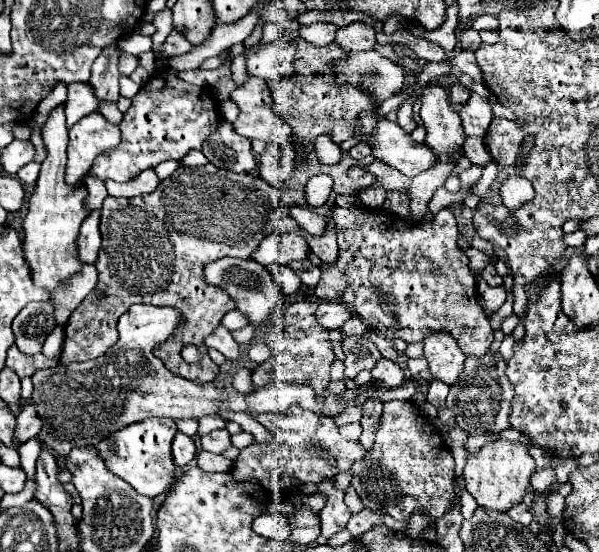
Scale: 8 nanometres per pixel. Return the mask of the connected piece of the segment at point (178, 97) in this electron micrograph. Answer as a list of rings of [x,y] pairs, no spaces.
[[[167,68],[153,76],[133,98],[131,108],[119,124],[121,142],[111,152],[103,152],[89,168],[89,176],[101,182],[127,182],[147,168],[155,168],[165,160],[181,160],[191,148],[201,150],[203,140],[217,128],[219,108],[211,86],[193,86],[177,78],[177,72]]]

